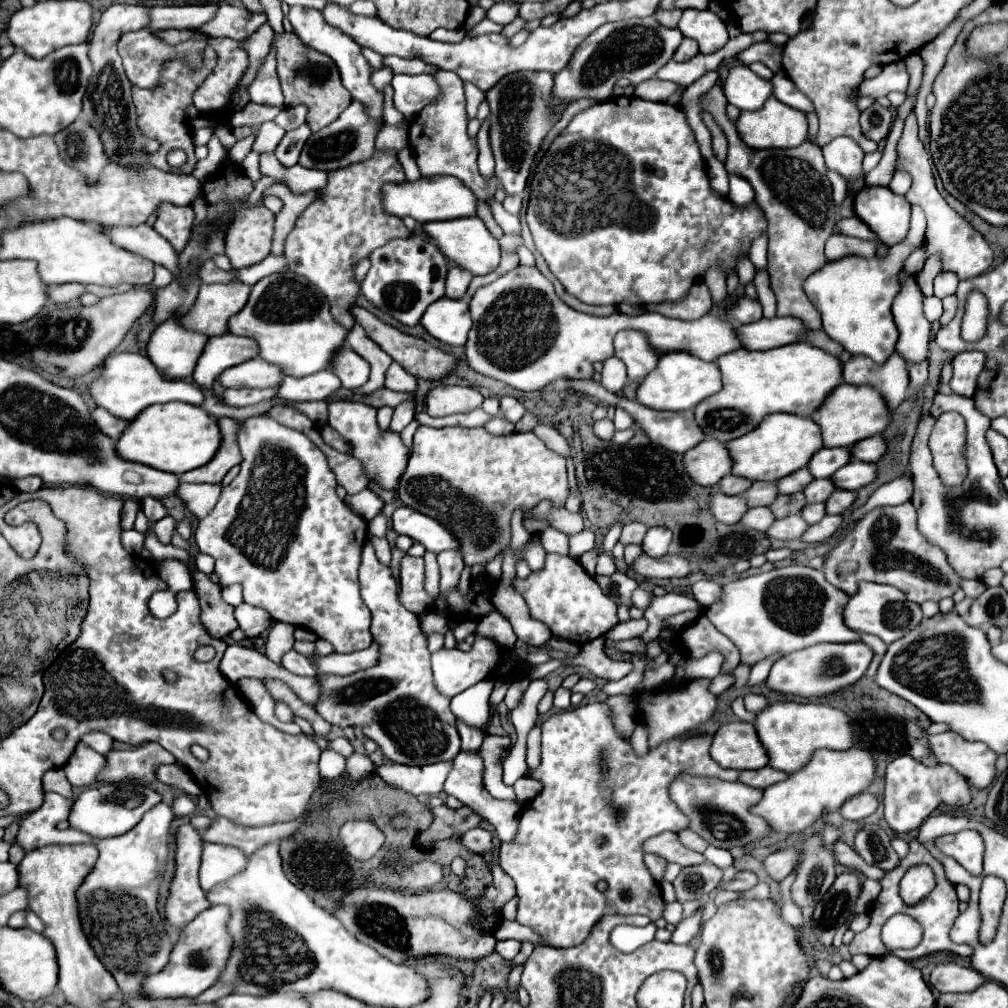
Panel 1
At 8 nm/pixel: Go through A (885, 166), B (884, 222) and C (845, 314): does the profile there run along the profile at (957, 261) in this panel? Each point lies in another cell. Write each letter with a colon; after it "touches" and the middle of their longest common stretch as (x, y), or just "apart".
A: touches (896, 145)
B: touches (907, 200)
C: touches (925, 217)

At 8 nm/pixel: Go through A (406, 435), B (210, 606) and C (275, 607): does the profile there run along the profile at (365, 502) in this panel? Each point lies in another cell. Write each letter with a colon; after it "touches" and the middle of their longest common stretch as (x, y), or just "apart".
A: apart
B: apart
C: touches (355, 511)

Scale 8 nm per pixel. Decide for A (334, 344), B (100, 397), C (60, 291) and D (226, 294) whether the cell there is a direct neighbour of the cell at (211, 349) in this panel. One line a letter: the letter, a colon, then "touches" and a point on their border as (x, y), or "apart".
A: touches (248, 337)
B: touches (196, 382)
C: apart
D: touches (216, 335)

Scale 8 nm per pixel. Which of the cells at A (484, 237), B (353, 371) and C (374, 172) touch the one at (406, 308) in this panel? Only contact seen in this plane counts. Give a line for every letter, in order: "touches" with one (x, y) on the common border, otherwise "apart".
A: touches (441, 252)
B: apart
C: touches (388, 242)

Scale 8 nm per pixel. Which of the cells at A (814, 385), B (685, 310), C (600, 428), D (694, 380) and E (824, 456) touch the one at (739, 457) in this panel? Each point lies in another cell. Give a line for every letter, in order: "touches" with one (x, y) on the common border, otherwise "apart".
A: touches (763, 419)
B: apart
C: apart
D: apart
E: touches (813, 455)

